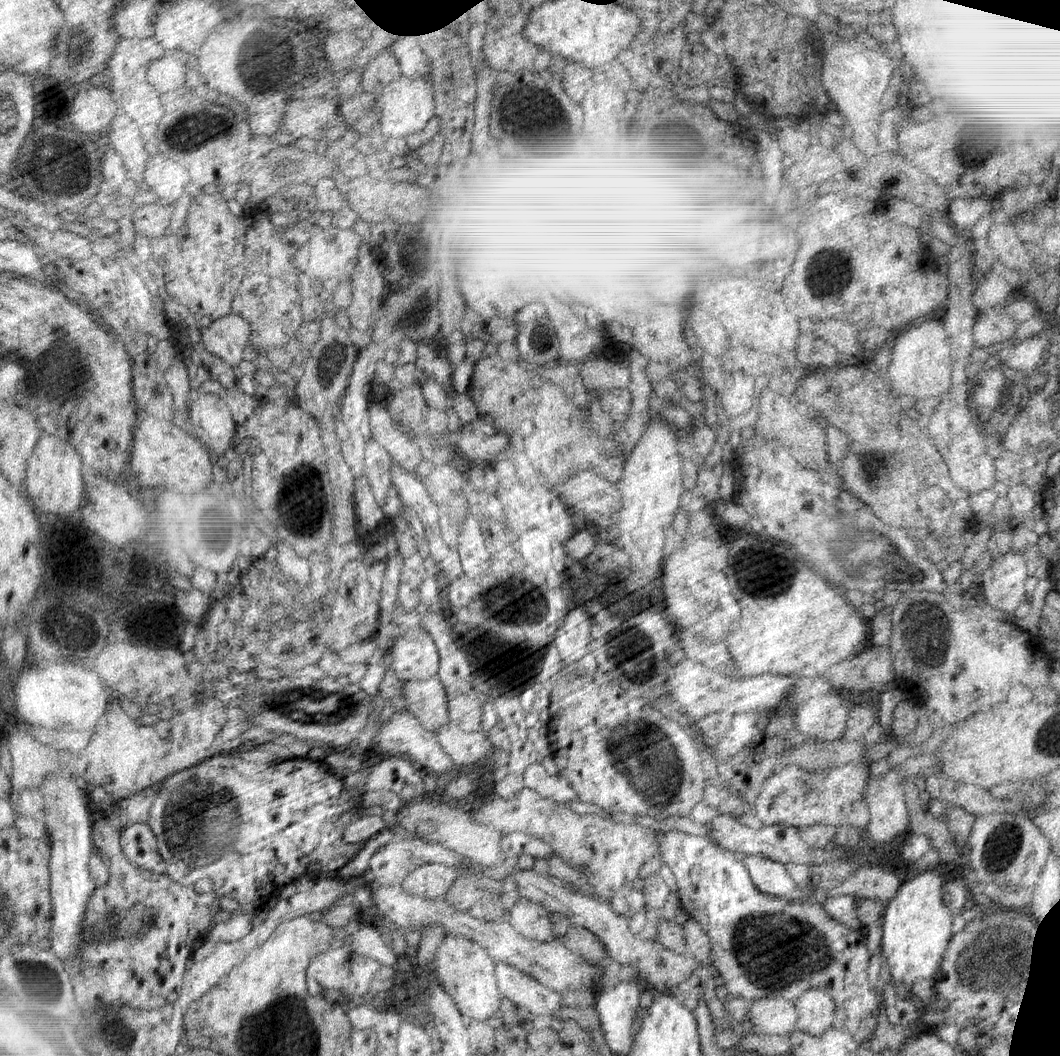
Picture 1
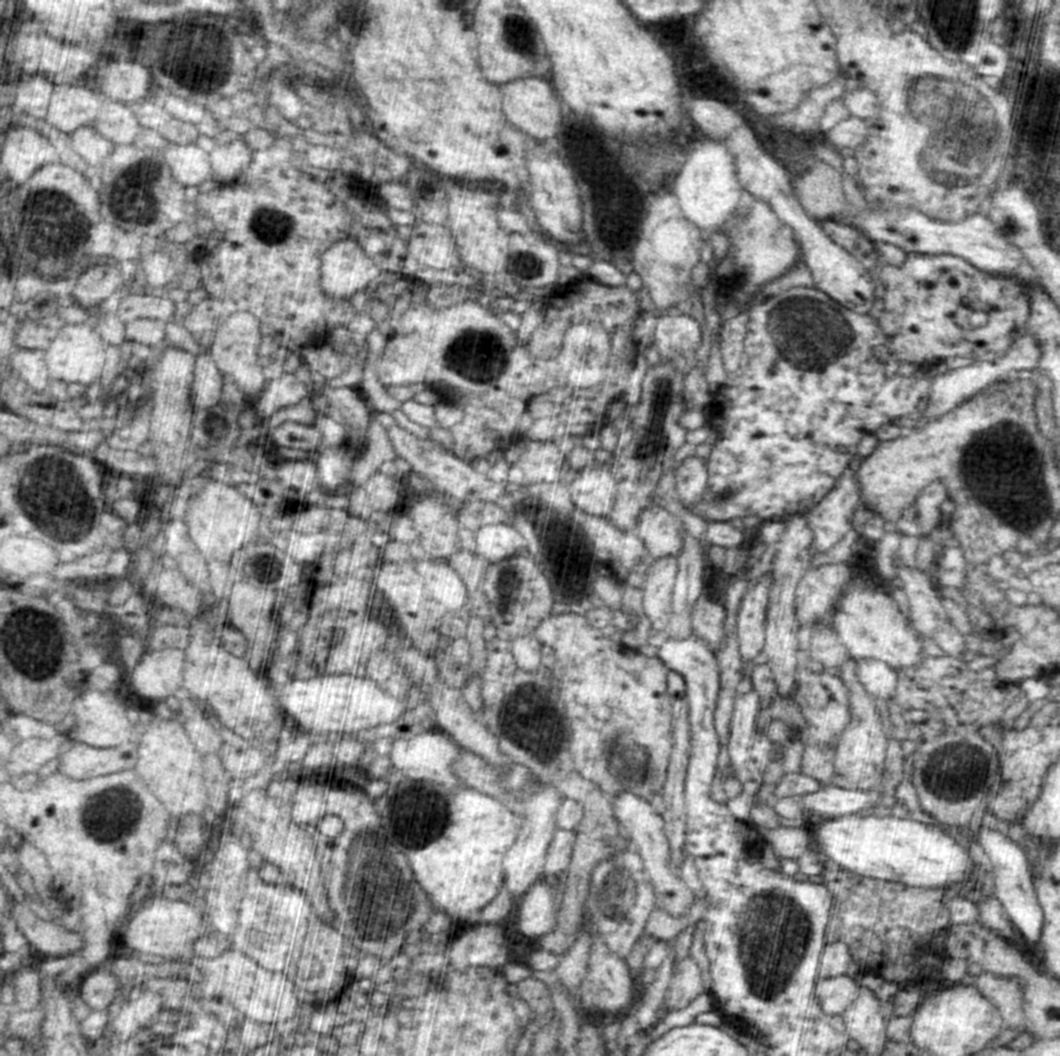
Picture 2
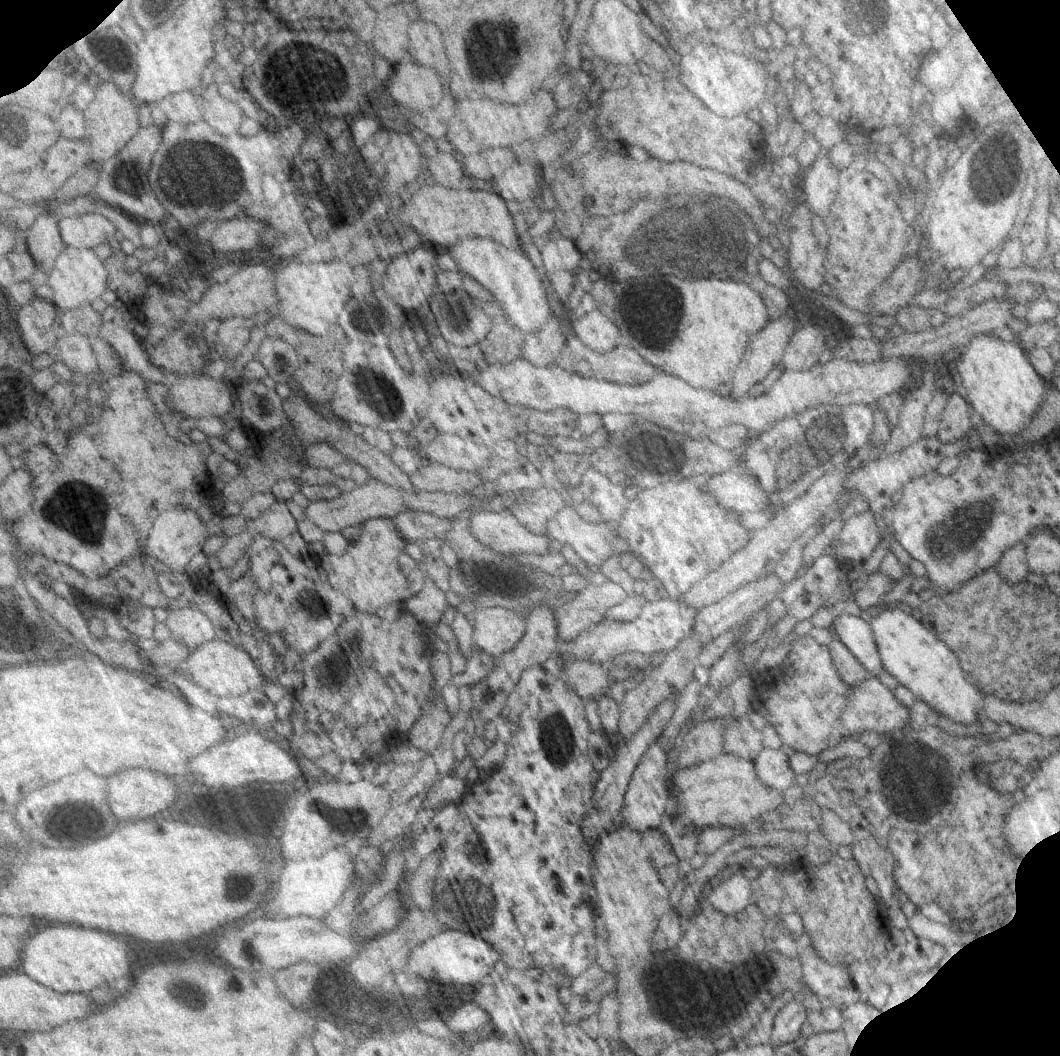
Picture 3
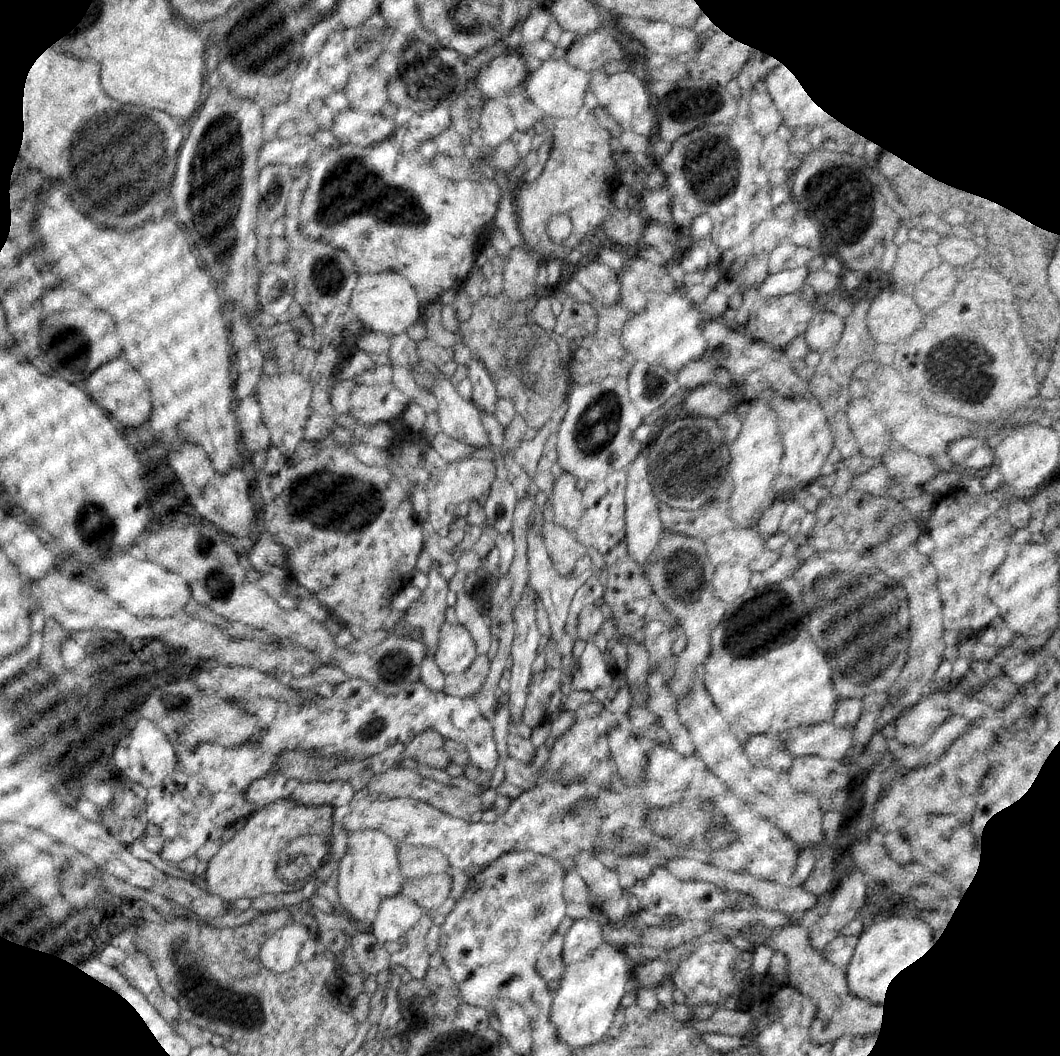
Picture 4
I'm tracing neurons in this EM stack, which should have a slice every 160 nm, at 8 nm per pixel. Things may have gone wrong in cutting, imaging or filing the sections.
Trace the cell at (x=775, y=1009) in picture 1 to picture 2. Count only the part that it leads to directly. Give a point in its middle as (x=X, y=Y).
(x=834, y=960)

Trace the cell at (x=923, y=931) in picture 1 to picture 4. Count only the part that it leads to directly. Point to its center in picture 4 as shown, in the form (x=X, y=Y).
(x=891, y=965)

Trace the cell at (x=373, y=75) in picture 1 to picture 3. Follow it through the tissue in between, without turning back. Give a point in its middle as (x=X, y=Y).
(x=43, y=240)

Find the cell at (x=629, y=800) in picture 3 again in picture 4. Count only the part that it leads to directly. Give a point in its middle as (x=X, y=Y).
(x=681, y=807)

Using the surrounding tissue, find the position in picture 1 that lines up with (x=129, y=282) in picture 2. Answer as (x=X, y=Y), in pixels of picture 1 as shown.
(x=315, y=141)

